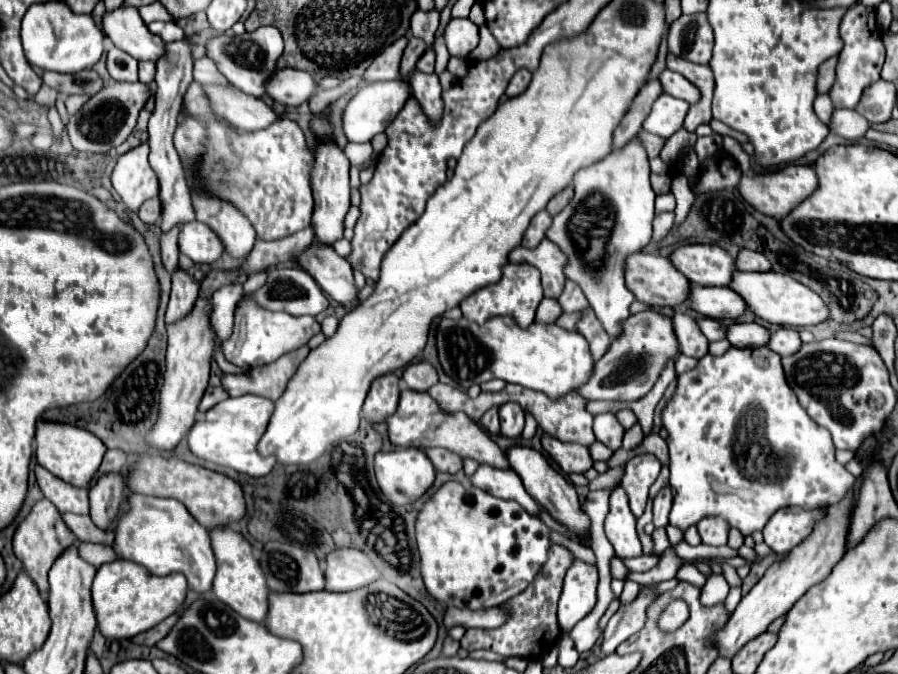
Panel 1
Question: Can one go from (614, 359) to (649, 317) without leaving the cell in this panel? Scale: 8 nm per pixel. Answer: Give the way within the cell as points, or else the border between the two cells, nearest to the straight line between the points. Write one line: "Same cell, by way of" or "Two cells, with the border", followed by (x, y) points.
Same cell, by way of (626, 360), (637, 340)

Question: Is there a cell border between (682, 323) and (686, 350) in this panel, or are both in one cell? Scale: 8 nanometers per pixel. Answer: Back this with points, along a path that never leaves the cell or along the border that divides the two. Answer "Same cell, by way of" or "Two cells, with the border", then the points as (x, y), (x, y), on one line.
Same cell, by way of (683, 337)

